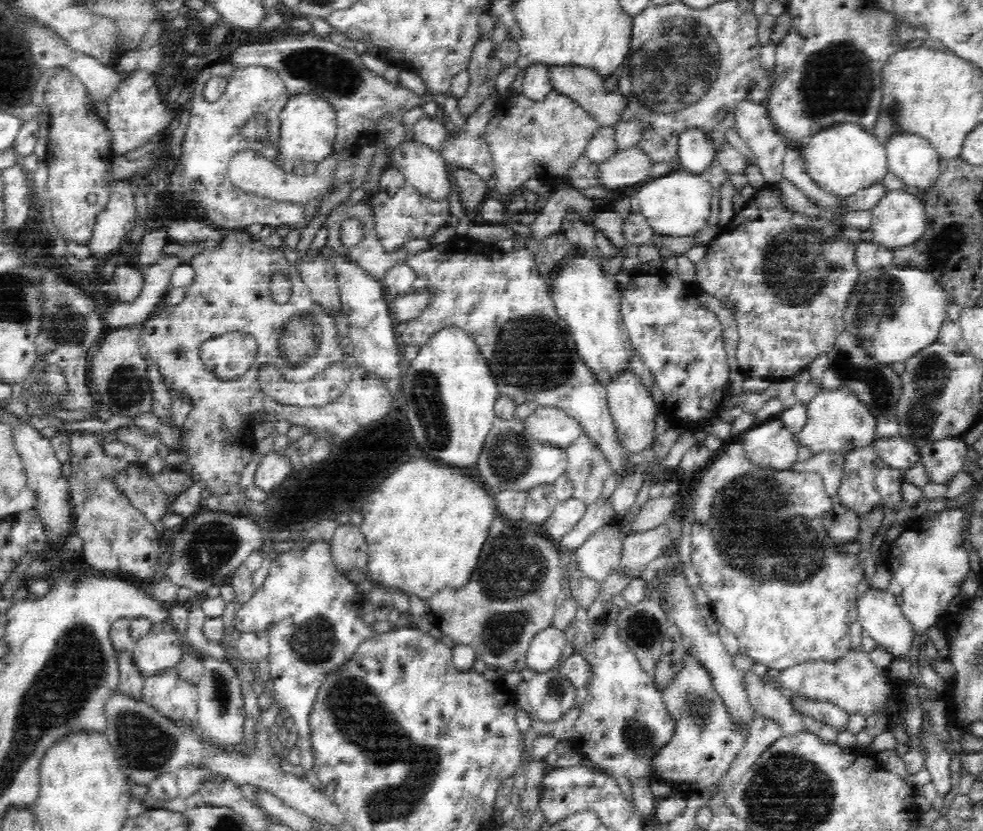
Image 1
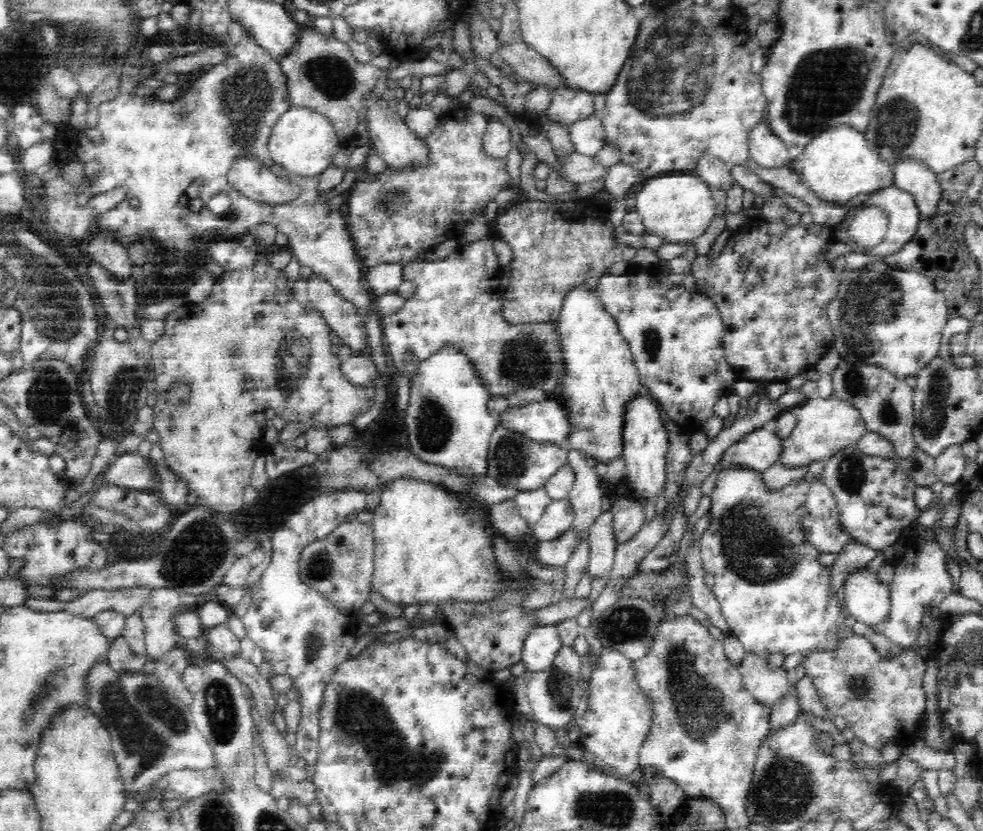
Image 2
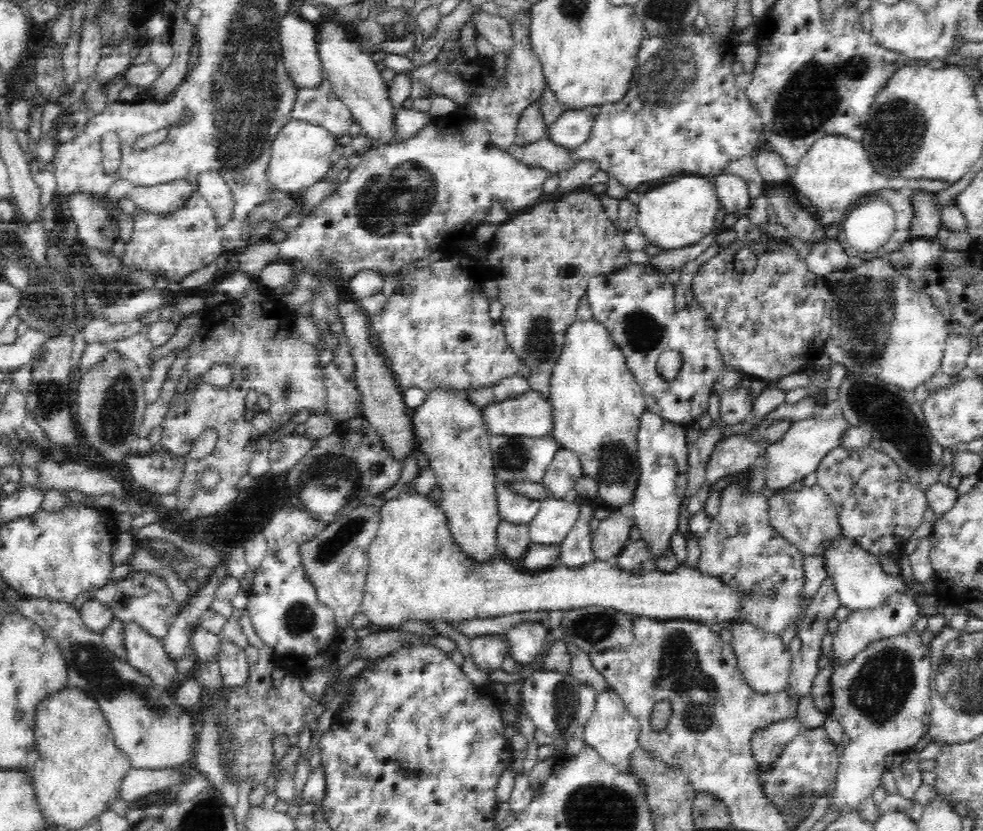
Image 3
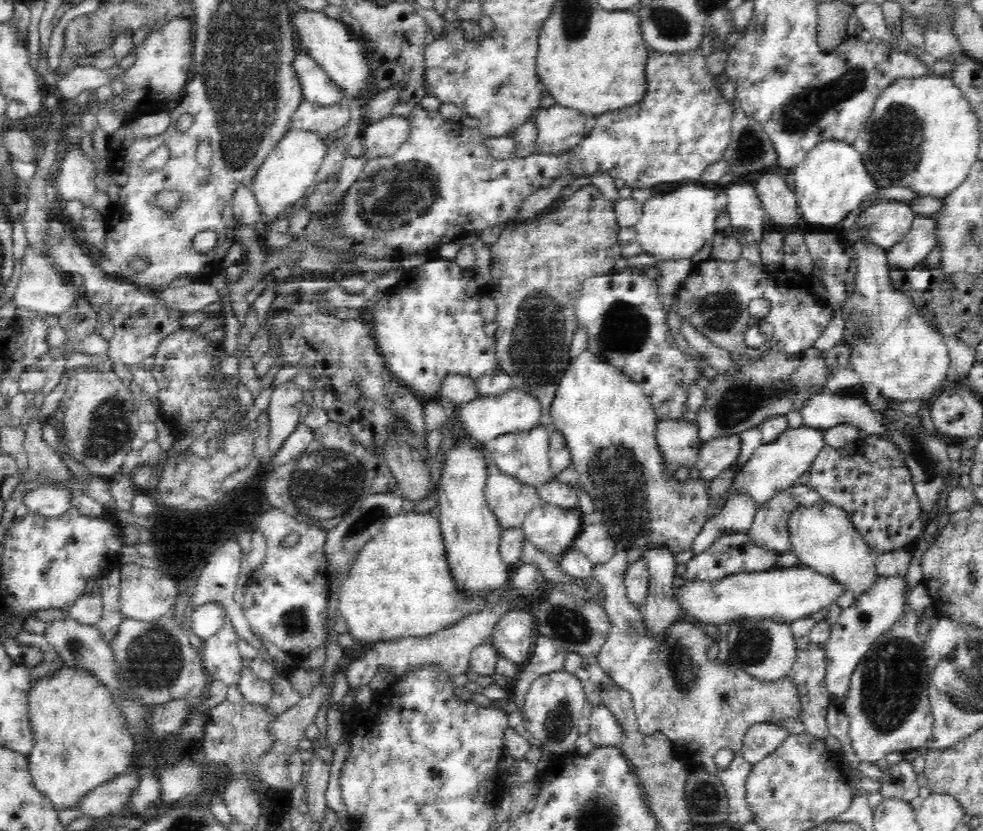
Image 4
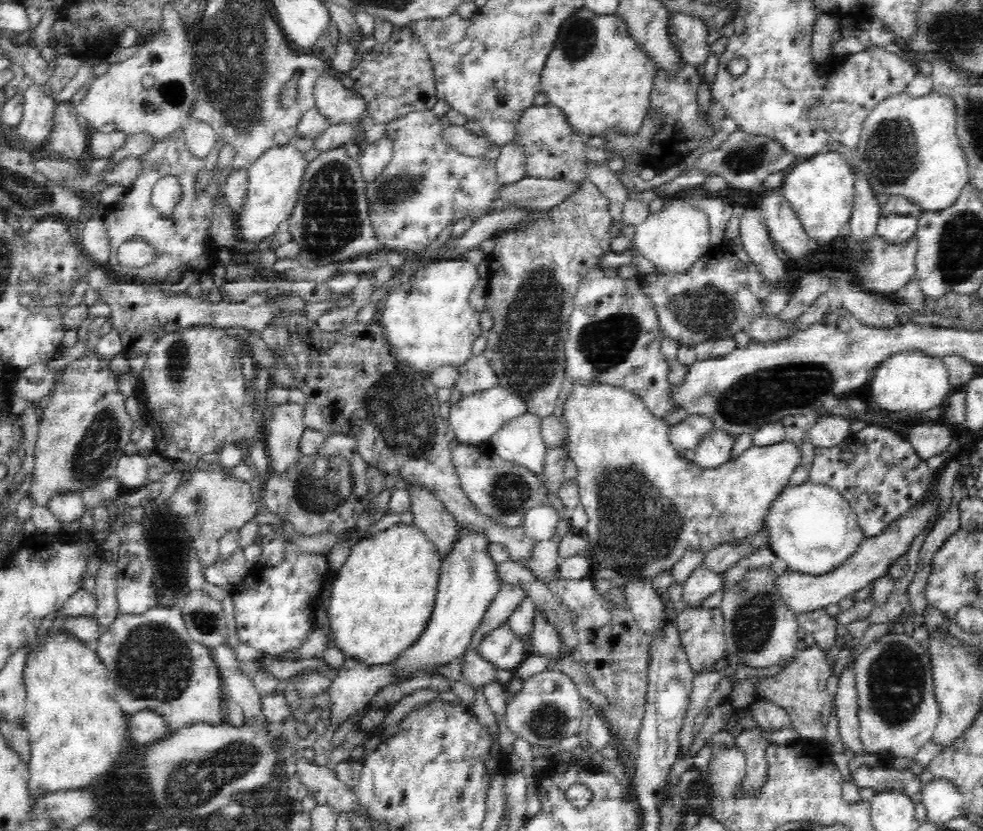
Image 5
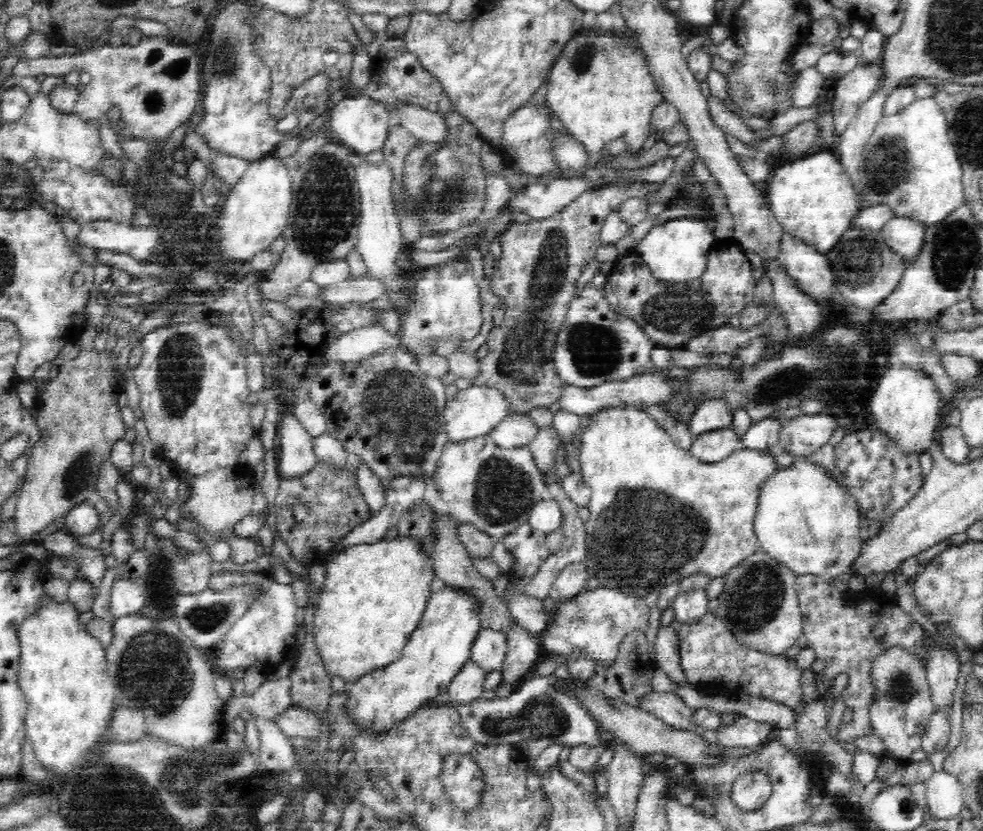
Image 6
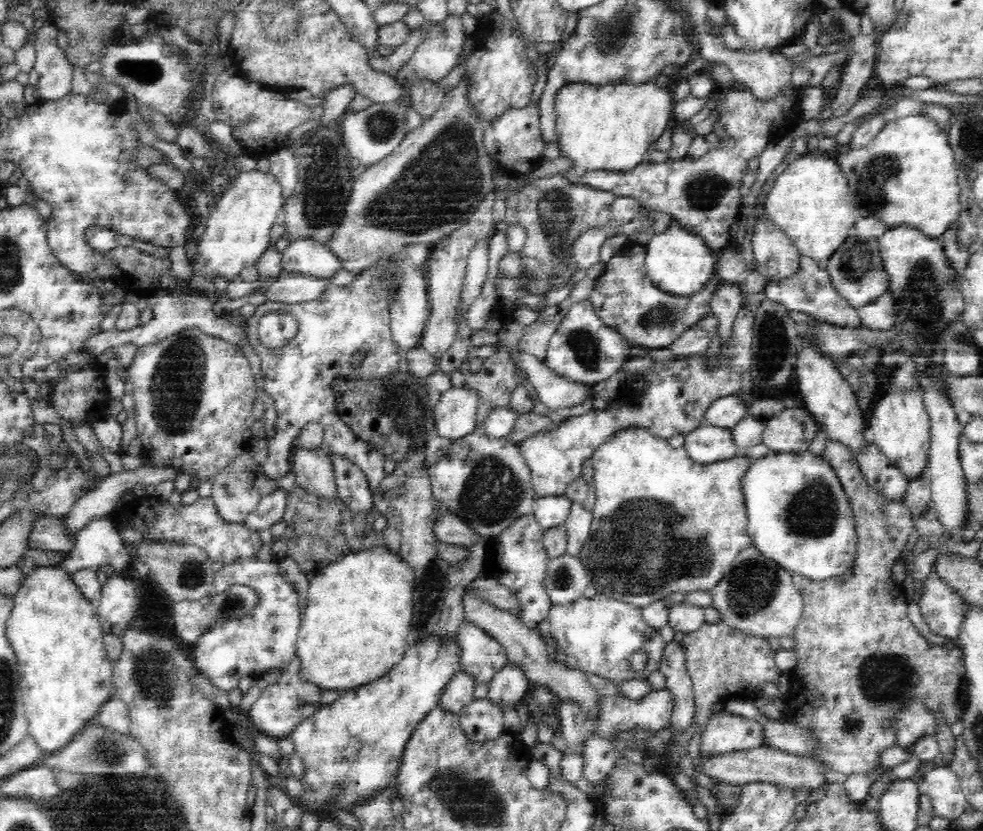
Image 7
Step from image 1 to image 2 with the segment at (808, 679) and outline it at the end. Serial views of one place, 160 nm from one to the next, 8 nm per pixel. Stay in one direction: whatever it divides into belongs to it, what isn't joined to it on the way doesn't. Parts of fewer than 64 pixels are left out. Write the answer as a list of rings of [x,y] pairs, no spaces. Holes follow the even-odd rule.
[[[848,633],[833,651],[806,655],[799,665],[814,684],[820,700],[833,714],[849,720],[858,739],[877,748],[887,741],[904,746],[915,738],[917,716],[926,706],[921,682],[925,658],[914,650],[883,659],[864,636]]]

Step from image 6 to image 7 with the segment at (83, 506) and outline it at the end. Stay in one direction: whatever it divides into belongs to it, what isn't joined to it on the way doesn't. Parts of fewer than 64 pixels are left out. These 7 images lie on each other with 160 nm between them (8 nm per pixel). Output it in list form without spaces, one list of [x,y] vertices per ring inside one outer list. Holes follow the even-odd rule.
[[[108,513],[89,517],[89,520],[77,530],[77,544],[78,546],[72,552],[72,556],[62,558],[60,562],[54,564],[56,570],[59,569],[70,575],[76,570],[96,569],[110,565],[115,572],[120,572],[120,570],[124,570],[124,568],[132,565],[130,549],[120,538],[115,522]]]

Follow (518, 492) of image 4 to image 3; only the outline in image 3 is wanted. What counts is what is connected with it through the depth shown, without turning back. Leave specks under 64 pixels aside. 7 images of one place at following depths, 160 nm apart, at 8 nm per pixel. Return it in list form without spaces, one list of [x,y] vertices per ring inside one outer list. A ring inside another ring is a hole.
[[[505,482],[496,483],[496,493],[501,517],[514,523],[528,525],[540,510],[542,500],[538,498],[526,498],[522,494],[513,493],[504,486]]]

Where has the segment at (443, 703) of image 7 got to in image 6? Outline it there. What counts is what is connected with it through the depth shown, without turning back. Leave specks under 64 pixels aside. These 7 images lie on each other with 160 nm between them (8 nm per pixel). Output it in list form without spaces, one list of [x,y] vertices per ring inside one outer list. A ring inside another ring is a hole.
[[[468,659],[447,684],[447,694],[452,700],[468,702],[478,699],[485,689],[484,683],[488,671],[474,659]]]

